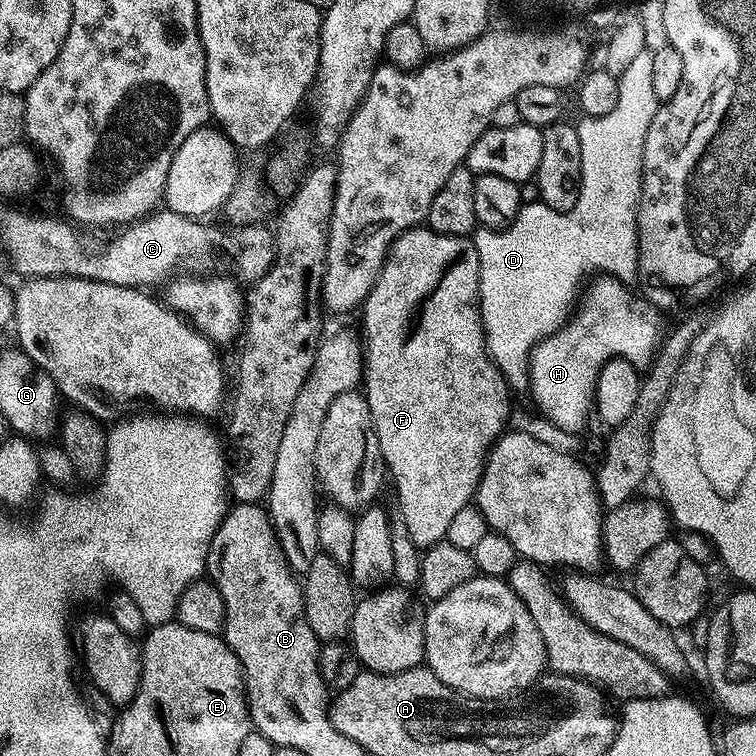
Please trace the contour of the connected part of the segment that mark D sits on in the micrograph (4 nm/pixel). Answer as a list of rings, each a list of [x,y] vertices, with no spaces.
[[[642,51],[618,77],[618,102],[614,110],[601,116],[584,116],[582,122],[576,124],[582,146],[582,178],[574,210],[559,212],[539,202],[525,204],[508,228],[477,227],[474,233],[480,267],[480,317],[484,323],[484,345],[509,385],[528,384],[528,361],[533,347],[564,326],[581,287],[580,279],[587,272],[617,278],[637,275],[636,209],[640,206],[640,183],[644,177],[642,150],[646,130],[650,130],[650,122],[658,107],[650,75],[652,67],[652,53]]]

